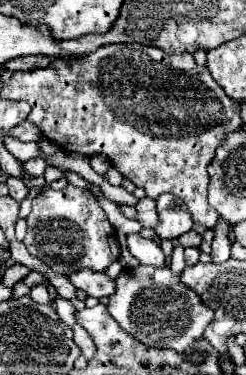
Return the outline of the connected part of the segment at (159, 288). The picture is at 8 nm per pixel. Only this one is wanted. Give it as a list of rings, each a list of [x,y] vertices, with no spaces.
[[[137,266],[125,270],[115,280],[117,290],[109,298],[109,314],[119,322],[119,326],[151,348],[171,348],[177,352],[187,352],[193,340],[203,340],[205,328],[213,322],[213,310],[207,308],[201,298],[189,290],[179,276],[175,276],[167,266]]]

